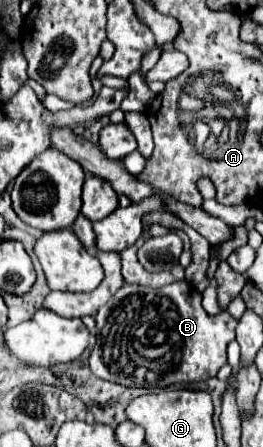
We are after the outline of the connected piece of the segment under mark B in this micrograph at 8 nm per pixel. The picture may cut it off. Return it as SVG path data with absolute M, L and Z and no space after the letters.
M186 280L182 282L172 282L164 288L146 288L146 286L130 286L124 284L96 314L96 328L94 328L94 336L96 336L96 344L94 350L90 354L90 370L104 380L122 384L122 386L136 386L136 388L168 388L172 384L188 384L188 382L200 382L200 380L208 380L214 378L218 374L218 370L226 364L226 348L228 344L234 340L234 330L236 330L236 318L230 316L230 312L220 312L216 316L210 316L208 312L204 312L202 304L200 304L200 292L188 284Z

